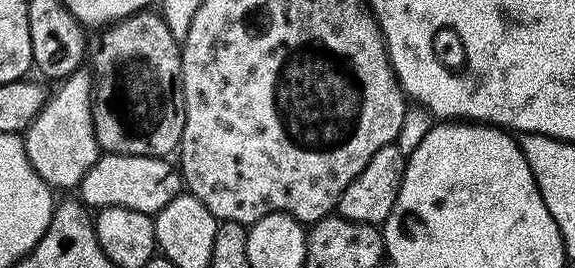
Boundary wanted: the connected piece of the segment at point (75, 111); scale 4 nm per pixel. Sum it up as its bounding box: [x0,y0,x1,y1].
[26,72,102,188]

